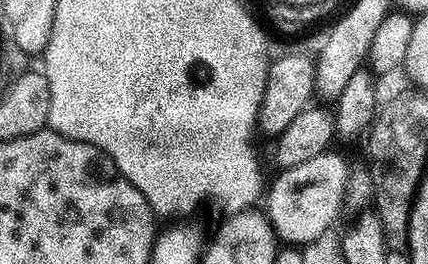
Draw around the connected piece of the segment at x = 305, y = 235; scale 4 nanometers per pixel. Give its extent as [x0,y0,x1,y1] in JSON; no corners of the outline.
[264,148,349,244]

